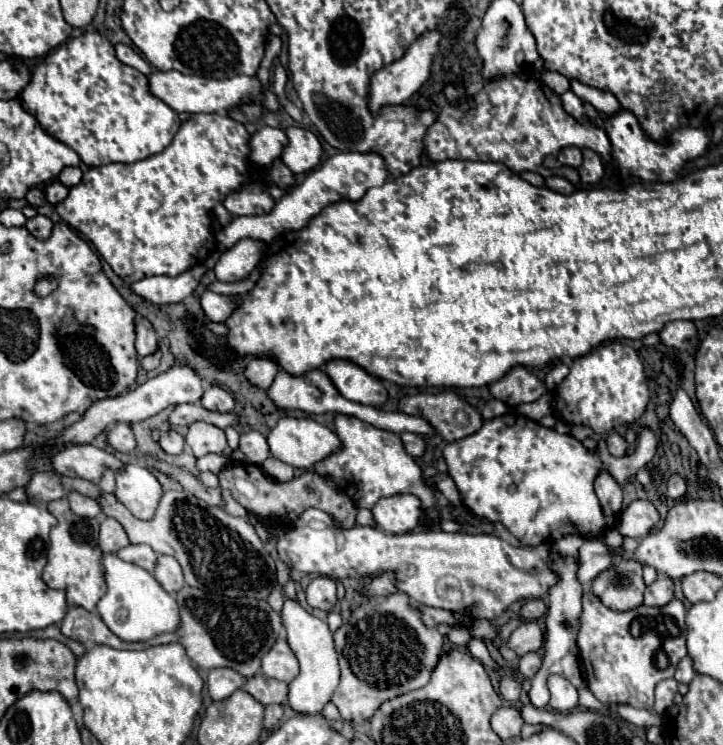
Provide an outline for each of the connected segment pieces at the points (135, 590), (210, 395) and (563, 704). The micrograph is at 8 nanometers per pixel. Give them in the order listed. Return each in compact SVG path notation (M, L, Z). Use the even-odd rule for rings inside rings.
M103 555L101 565L103 565L103 573L105 573L107 593L99 599L97 611L99 611L99 617L103 619L103 623L119 639L143 643L143 641L153 639L155 635L175 633L179 629L181 617L179 617L177 601L173 599L173 595L169 595L157 583L157 579L151 573L119 559L117 555Z
M211 385L205 389L201 397L201 405L209 411L219 411L219 413L231 413L235 407L233 397L225 389L219 389L217 385Z
M551 675L547 679L549 691L551 691L551 701L549 705L555 711L573 711L577 707L577 689L571 685L569 679L565 679L563 675Z

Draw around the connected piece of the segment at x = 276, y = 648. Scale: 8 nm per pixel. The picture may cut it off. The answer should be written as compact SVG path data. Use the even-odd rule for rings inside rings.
M281 637L267 653L267 657L263 657L263 673L285 683L291 683L299 675L299 661L287 645L285 637Z

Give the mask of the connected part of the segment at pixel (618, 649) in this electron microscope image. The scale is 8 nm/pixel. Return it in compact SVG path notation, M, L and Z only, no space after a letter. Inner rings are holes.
M583 595L581 629L577 635L579 657L587 687L601 703L625 703L637 709L653 709L653 689L661 679L673 677L677 663L687 655L687 609L673 599L663 607L639 605L619 613L607 609L595 595Z

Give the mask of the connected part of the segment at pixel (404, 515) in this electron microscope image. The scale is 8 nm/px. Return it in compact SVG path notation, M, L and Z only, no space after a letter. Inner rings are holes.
M395 495L379 499L373 509L373 521L385 533L409 533L419 525L423 515L421 501L415 495Z

